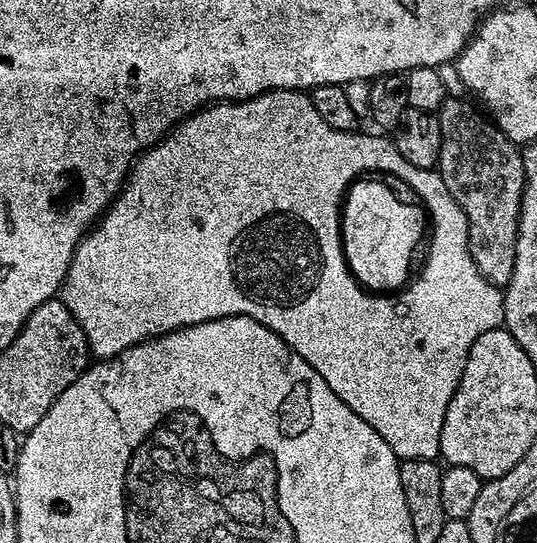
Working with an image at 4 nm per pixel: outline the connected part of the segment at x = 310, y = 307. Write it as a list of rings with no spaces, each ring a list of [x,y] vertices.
[[[270,90],[264,94],[257,95],[256,98],[245,98],[242,102],[225,102],[220,100],[212,105],[204,106],[201,110],[196,110],[190,118],[185,118],[176,124],[161,141],[156,142],[148,150],[144,150],[135,159],[131,172],[128,174],[126,182],[123,183],[123,189],[115,195],[114,202],[103,211],[103,217],[94,223],[91,229],[83,235],[83,239],[77,244],[77,248],[73,252],[73,260],[69,264],[69,272],[63,281],[61,297],[63,303],[69,308],[69,312],[73,312],[77,324],[81,324],[81,328],[87,337],[88,351],[99,360],[116,358],[121,352],[146,342],[148,338],[157,338],[161,334],[168,334],[171,330],[180,330],[183,326],[192,326],[193,324],[208,322],[209,320],[217,320],[230,314],[249,316],[253,320],[265,324],[265,328],[277,332],[277,336],[281,336],[281,340],[285,340],[285,344],[289,344],[289,348],[293,348],[297,352],[297,356],[301,356],[309,364],[313,364],[313,368],[317,368],[318,374],[321,375],[321,380],[325,380],[325,384],[329,384],[329,388],[333,388],[333,392],[337,392],[337,396],[341,396],[341,400],[345,400],[345,404],[349,404],[349,408],[353,408],[353,412],[357,412],[357,416],[361,416],[361,420],[365,420],[365,424],[369,424],[369,428],[373,428],[377,432],[377,436],[381,436],[381,440],[385,440],[385,444],[389,444],[389,448],[393,448],[393,452],[400,460],[405,458],[438,459],[440,457],[439,449],[441,448],[441,424],[445,424],[445,408],[449,408],[449,400],[453,400],[453,392],[457,392],[457,384],[465,372],[467,353],[473,348],[477,336],[481,336],[490,330],[500,329],[503,326],[503,290],[493,285],[489,280],[485,280],[485,276],[479,274],[477,264],[473,262],[473,256],[469,252],[467,226],[437,226],[435,228],[435,254],[431,254],[431,266],[427,266],[427,274],[423,274],[423,282],[419,282],[419,286],[415,286],[415,290],[411,290],[411,294],[403,294],[403,298],[363,298],[363,294],[359,294],[359,290],[355,290],[355,286],[351,286],[351,278],[347,278],[347,270],[343,270],[343,258],[339,258],[339,238],[335,238],[335,198],[339,198],[339,190],[343,190],[343,182],[347,182],[347,178],[351,178],[351,174],[355,174],[357,170],[370,166],[395,170],[397,174],[403,174],[403,178],[407,178],[408,182],[411,182],[419,190],[420,194],[423,194],[429,206],[431,204],[459,206],[458,204],[453,204],[453,196],[449,196],[449,188],[445,188],[445,180],[441,180],[441,176],[435,170],[413,168],[413,164],[409,164],[409,160],[405,160],[405,156],[401,156],[401,152],[397,152],[395,143],[390,137],[380,136],[378,133],[375,133],[376,135],[359,133],[329,128],[329,124],[325,124],[325,120],[321,120],[321,115],[318,114],[317,108],[313,108],[310,93],[301,90]]]

